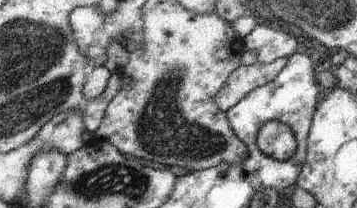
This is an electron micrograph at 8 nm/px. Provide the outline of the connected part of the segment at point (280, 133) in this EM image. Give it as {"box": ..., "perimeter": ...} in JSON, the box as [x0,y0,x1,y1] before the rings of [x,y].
{"box":[257,121,297,162],"perimeter":[[[268,121],[257,134],[257,147],[267,158],[284,162],[297,151],[292,131],[281,122]]]}

